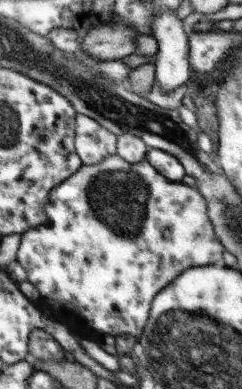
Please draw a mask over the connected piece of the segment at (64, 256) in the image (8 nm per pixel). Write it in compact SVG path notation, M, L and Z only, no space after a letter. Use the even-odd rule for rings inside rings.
M115 154L98 164L82 165L73 175L55 186L48 195L44 212L46 221L21 234L16 254L31 282L48 305L58 305L65 313L76 315L72 327L94 329L101 335L140 337L149 320L153 298L181 271L209 263L222 264L225 249L217 243L213 225L209 223L207 200L194 186L169 181L149 162L129 163ZM101 225L107 225L115 237L111 247L125 259L101 259Z

